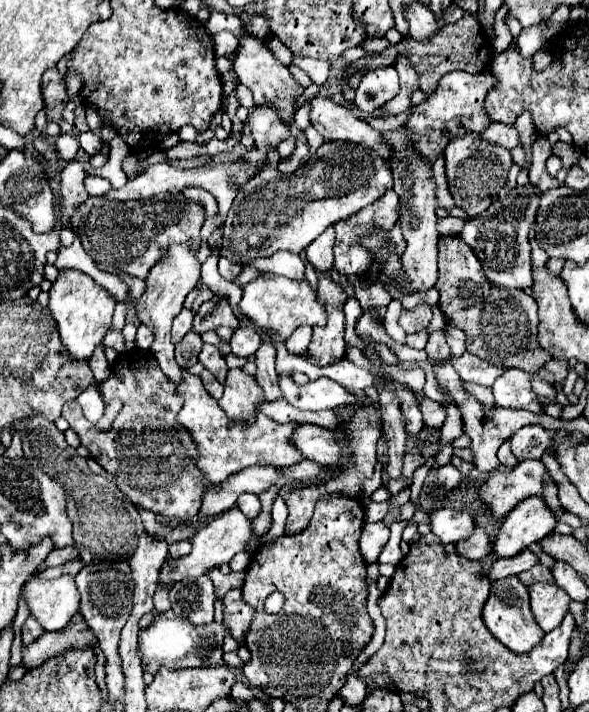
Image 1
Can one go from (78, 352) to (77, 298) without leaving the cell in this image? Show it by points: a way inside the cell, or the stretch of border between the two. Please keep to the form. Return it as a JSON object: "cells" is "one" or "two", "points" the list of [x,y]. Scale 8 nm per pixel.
{"cells":"one","points":[[80,325]]}

